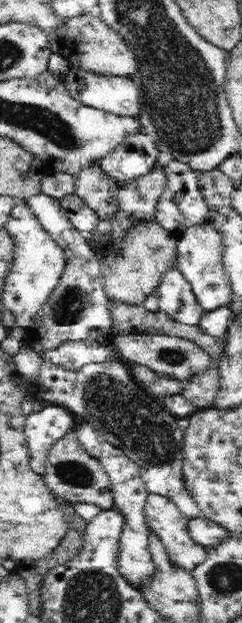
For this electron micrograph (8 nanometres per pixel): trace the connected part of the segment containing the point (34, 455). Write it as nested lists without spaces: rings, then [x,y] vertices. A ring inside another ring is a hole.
[[[55,403],[45,404],[42,410],[26,416],[25,435],[35,472],[43,475],[51,446],[69,435],[69,431],[74,431],[82,422],[69,408]]]

